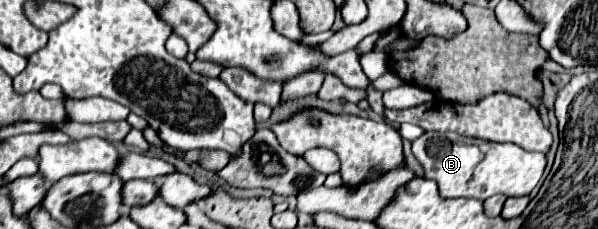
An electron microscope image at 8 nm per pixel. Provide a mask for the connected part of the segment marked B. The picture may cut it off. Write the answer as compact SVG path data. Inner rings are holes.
M424 131L412 141L412 153L420 161L424 177L438 183L438 191L444 199L472 197L484 201L496 193L504 193L506 197L530 195L546 167L544 153L530 153L514 143L492 143L458 133Z

